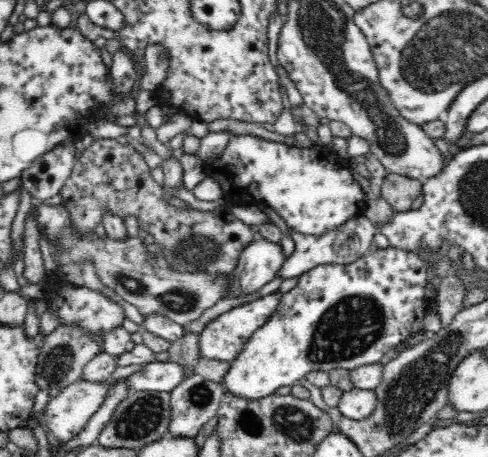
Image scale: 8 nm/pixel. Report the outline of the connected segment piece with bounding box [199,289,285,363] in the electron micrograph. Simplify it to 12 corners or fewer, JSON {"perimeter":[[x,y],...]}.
{"perimeter":[[278,289],[229,311],[200,334],[201,358],[231,363],[278,310]]}

